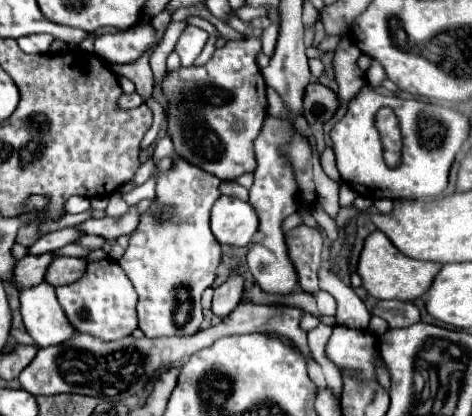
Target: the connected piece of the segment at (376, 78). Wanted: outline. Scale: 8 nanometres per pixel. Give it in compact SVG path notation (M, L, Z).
M377 60L371 62L371 68L369 68L369 72L365 76L367 76L367 82L371 86L381 86L381 82L385 80L385 72L381 70L381 64Z

